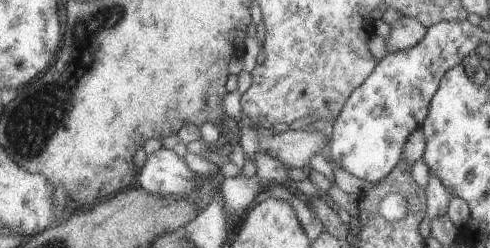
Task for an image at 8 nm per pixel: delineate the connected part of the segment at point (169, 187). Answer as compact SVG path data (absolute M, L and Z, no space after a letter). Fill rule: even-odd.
M161 147L147 154L136 172L138 186L156 195L194 195L198 178L180 156Z

